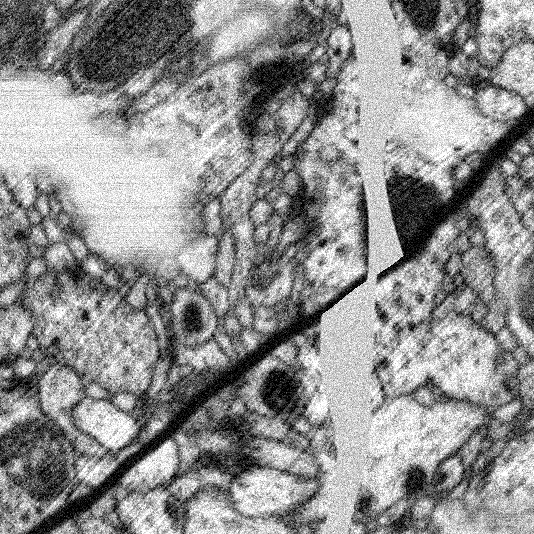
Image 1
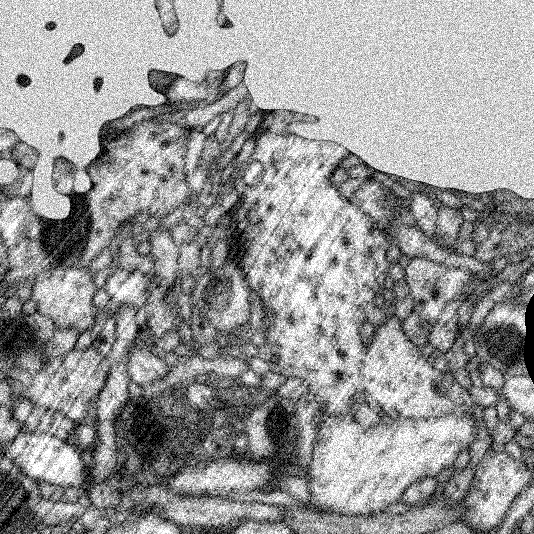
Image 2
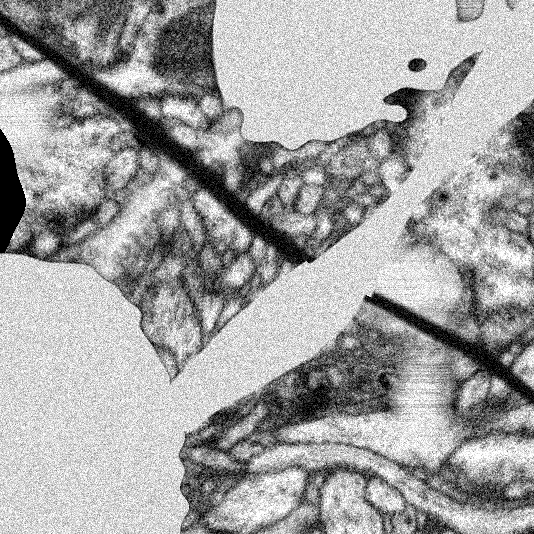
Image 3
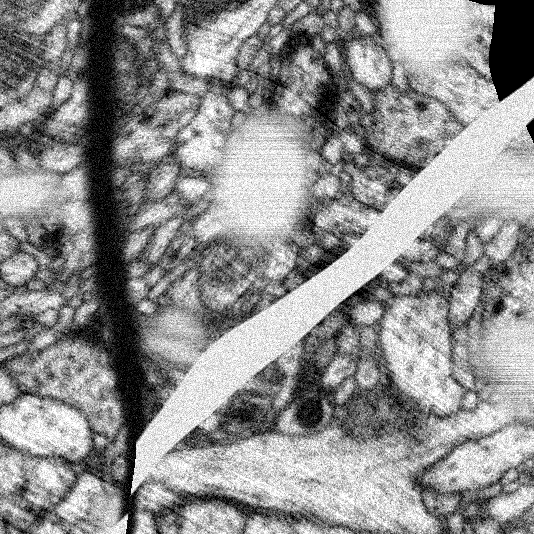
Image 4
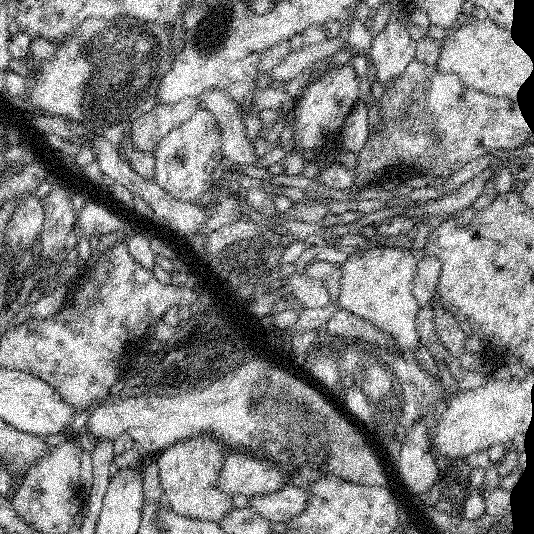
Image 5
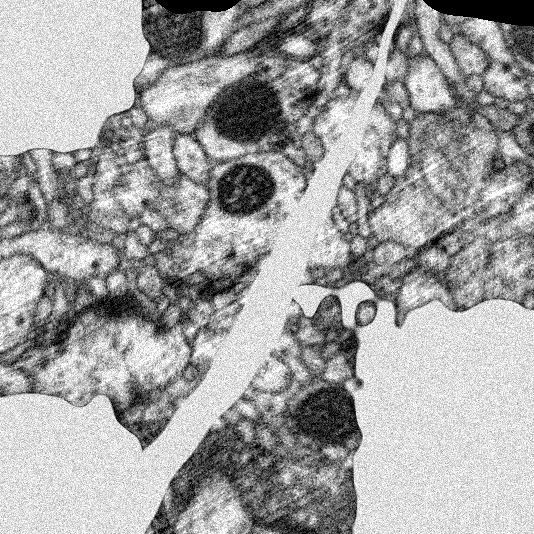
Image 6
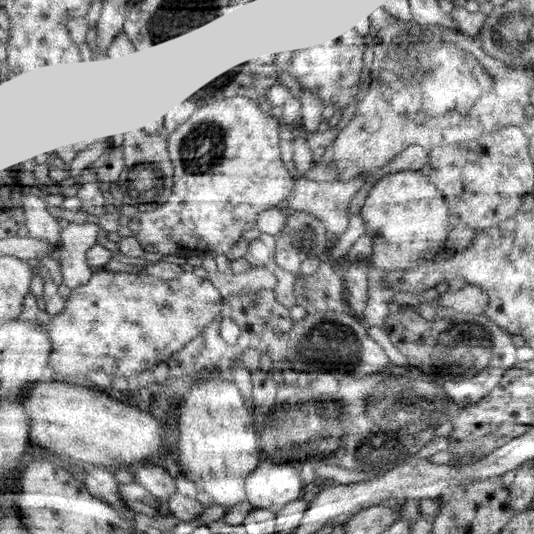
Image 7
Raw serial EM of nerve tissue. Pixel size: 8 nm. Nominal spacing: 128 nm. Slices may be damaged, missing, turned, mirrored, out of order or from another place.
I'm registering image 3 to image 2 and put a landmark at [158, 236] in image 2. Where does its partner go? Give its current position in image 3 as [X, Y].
[289, 193]

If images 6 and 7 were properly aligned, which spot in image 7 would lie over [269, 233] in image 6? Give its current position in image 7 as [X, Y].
[238, 189]

